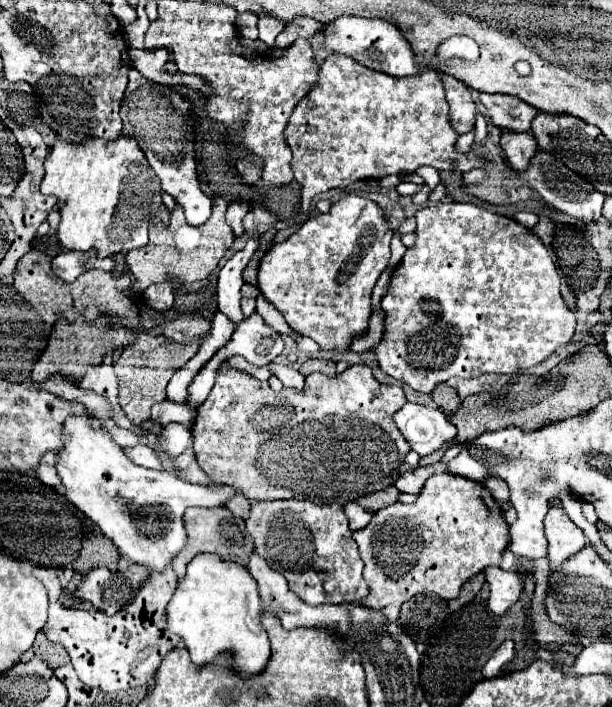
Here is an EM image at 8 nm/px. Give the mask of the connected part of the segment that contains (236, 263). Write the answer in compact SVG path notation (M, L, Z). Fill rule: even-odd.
M261 225L257 227L257 231L249 237L247 245L237 251L227 263L225 267L221 269L219 273L219 283L217 283L217 301L219 301L219 311L223 311L235 325L243 319L243 313L241 313L241 305L239 305L239 299L241 299L241 287L243 287L243 269L245 265L249 263L251 255L255 253L257 249L257 241L259 237L269 231L271 225Z

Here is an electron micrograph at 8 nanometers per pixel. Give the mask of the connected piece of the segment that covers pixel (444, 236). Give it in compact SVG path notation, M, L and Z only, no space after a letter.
M437 203L437 205L423 207L421 211L417 211L415 217L417 217L415 245L407 249L401 263L393 269L389 289L387 289L385 297L381 299L381 309L385 313L383 337L373 351L377 355L377 361L379 361L379 367L383 369L383 373L391 375L397 381L407 383L415 391L431 393L439 383L447 381L449 377L471 379L471 377L479 377L483 373L517 373L521 369L529 369L529 367L545 361L549 355L553 355L557 351L557 347L571 341L571 337L575 333L575 313L565 307L565 303L561 299L561 291L559 291L561 279L559 279L557 267L553 267L553 259L551 259L547 247L541 243L541 239L537 235L533 235L531 229L519 225L515 219L491 213L491 211L477 207L473 203Z

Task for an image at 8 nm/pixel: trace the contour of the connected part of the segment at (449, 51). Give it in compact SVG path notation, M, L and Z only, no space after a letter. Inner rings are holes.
M452 36L441 43L437 49L437 61L449 61L459 58L467 61L476 61L479 58L479 46L467 36Z

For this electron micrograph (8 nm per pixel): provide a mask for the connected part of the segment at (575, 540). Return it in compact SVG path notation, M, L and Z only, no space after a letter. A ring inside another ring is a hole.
M551 507L545 517L545 537L549 541L549 561L553 567L565 563L585 545L583 531L567 517L561 507Z

